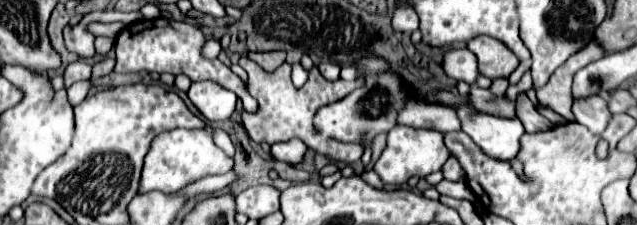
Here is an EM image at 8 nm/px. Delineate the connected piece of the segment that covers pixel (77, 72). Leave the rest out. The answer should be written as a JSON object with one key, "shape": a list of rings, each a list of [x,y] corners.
{"shape":[[[77,60],[67,66],[67,70],[65,70],[63,76],[65,76],[65,86],[71,86],[73,82],[77,82],[78,80],[90,80],[92,66],[85,64],[83,60]]]}

